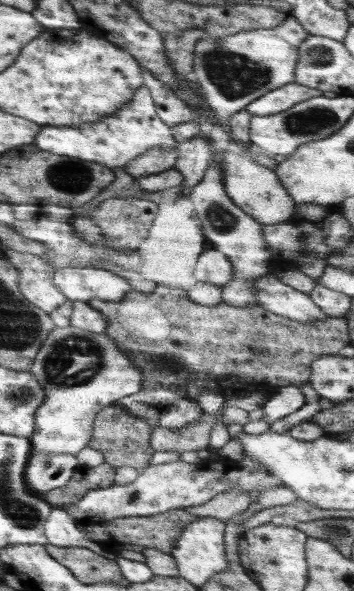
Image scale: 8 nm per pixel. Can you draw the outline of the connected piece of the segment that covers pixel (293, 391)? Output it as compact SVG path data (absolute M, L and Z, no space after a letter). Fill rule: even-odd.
M289 385L272 391L269 400L263 406L263 420L271 424L279 419L293 414L305 404L306 398L300 386Z

